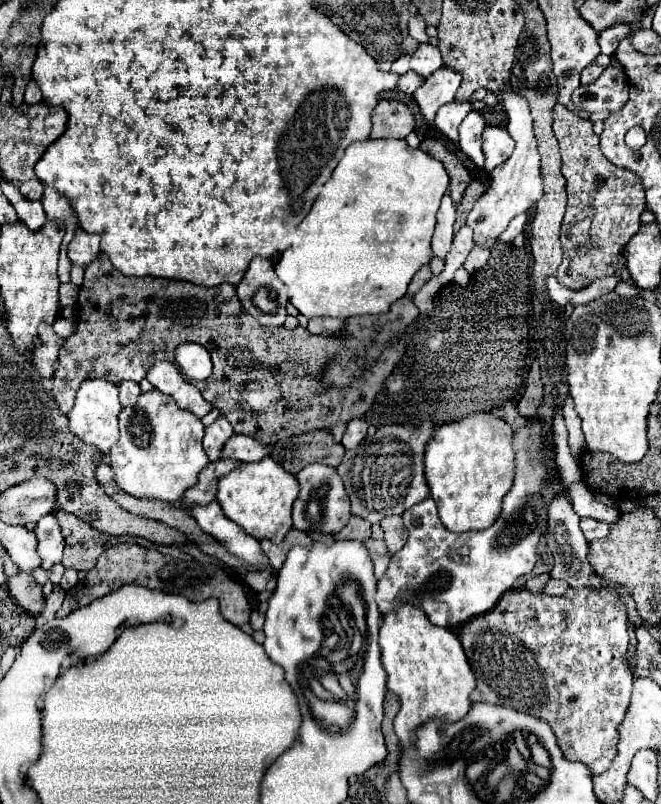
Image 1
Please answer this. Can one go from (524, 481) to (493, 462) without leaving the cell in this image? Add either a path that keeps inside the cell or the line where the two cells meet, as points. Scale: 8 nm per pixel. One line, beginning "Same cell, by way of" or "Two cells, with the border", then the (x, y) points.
Two cells, with the border (458, 534), (488, 529), (500, 516), (503, 498), (510, 492), (515, 477), (513, 431)

